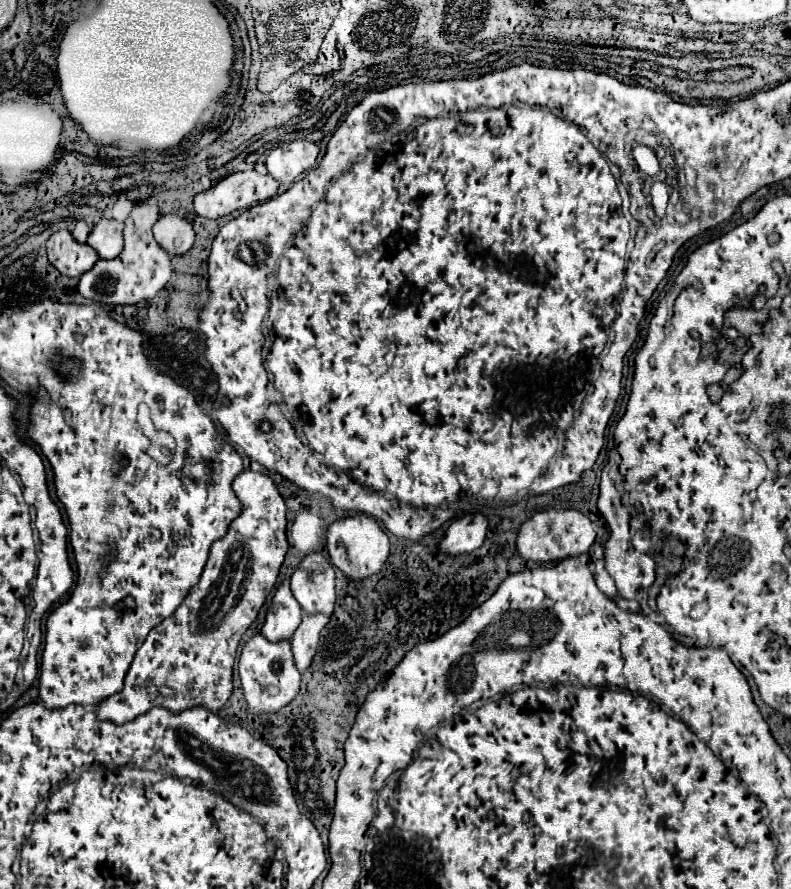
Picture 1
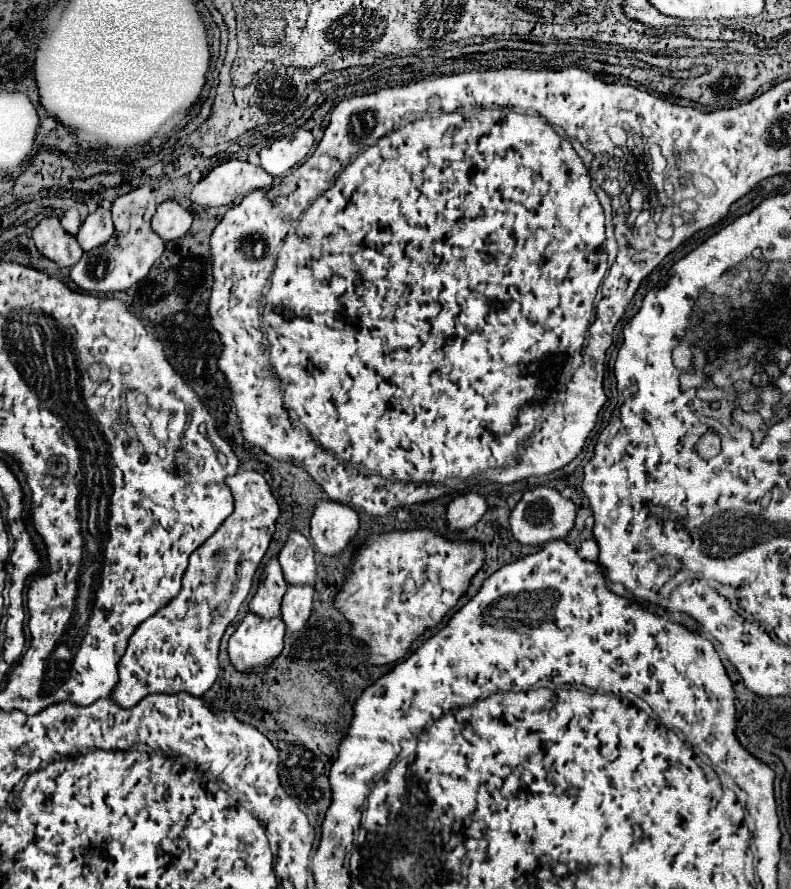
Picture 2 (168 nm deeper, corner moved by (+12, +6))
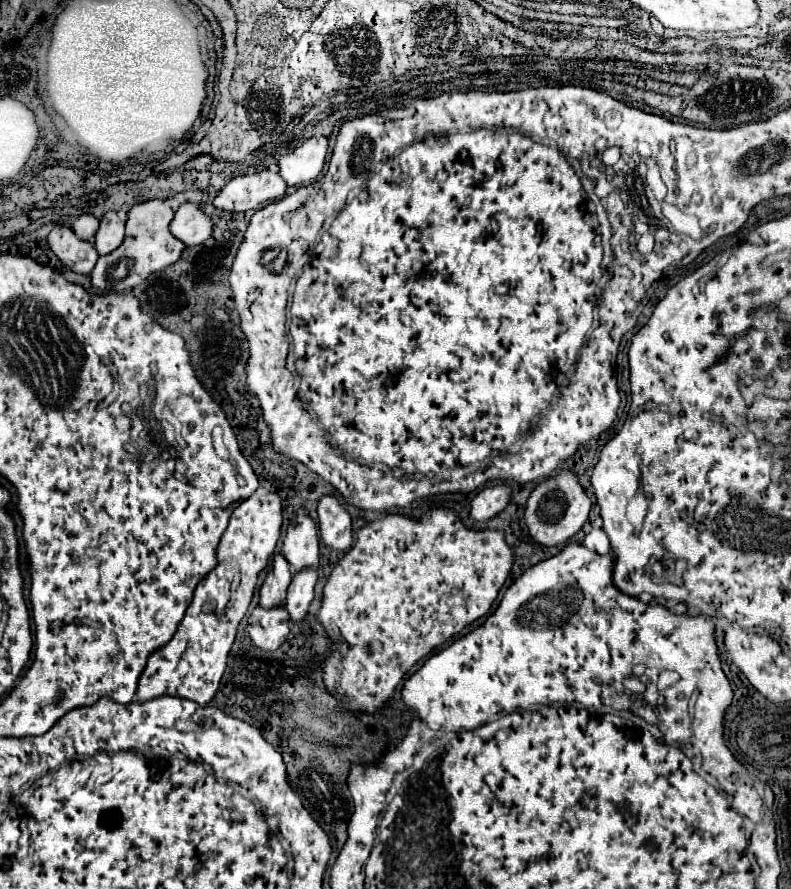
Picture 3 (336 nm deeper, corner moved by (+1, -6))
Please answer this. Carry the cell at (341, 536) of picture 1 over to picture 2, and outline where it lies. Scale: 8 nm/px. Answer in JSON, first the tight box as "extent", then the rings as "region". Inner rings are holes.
{"extent":[310,500,360,556],"region":[[[328,500],[316,504],[310,526],[316,550],[324,556],[340,556],[358,536],[360,518],[354,508]]]}

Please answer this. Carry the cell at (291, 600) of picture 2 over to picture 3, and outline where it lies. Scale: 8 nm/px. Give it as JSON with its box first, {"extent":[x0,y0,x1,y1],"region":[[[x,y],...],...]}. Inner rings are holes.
{"extent":[285,570,317,620],"region":[[[301,570],[299,574],[293,574],[291,586],[287,588],[287,600],[285,600],[285,608],[291,614],[291,620],[303,620],[307,616],[309,604],[313,600],[315,582],[317,582],[315,570]]]}

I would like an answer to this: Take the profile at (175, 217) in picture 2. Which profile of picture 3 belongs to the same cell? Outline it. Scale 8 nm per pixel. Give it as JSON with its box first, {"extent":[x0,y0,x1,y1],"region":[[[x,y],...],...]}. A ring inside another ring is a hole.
{"extent":[171,204,213,246],"region":[[[181,204],[173,222],[171,234],[179,238],[185,246],[203,244],[213,232],[213,220],[195,204]]]}

